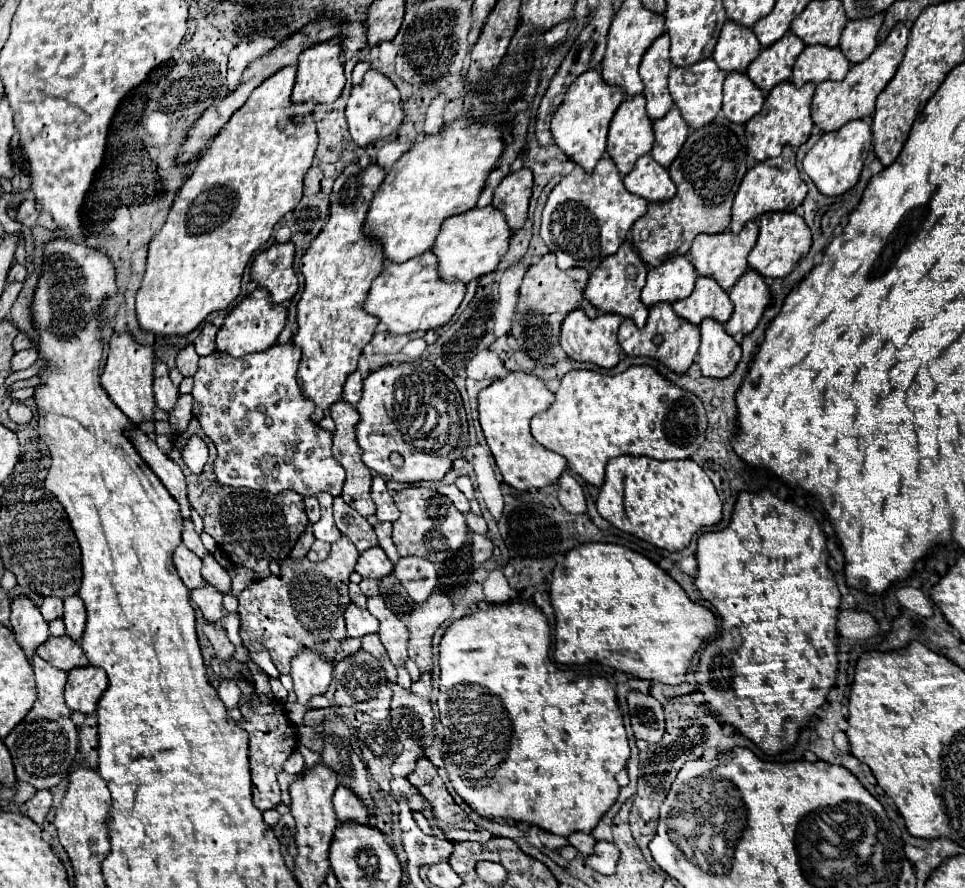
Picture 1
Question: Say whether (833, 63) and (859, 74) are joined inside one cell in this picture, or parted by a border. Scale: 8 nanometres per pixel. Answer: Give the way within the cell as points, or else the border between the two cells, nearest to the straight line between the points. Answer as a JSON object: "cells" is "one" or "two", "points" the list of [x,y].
{"cells":"two","points":[[816,85],[826,81],[838,82],[844,80],[845,76],[847,76],[847,74],[849,73],[850,67],[852,65]]}

